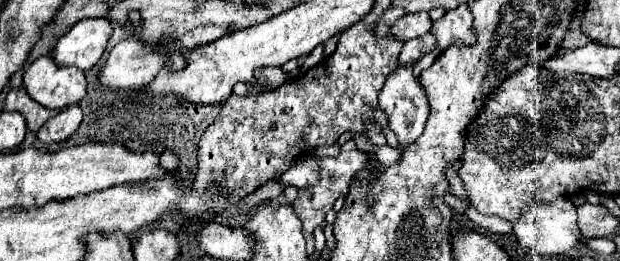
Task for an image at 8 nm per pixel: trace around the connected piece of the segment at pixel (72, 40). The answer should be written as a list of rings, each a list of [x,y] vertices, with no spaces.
[[[87,18],[77,22],[57,40],[53,48],[55,64],[75,66],[83,72],[91,70],[99,62],[99,54],[105,52],[111,32],[113,28],[107,18]]]

